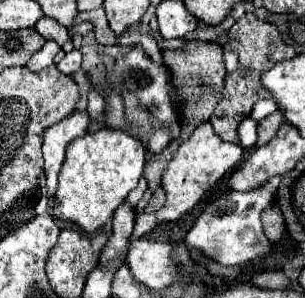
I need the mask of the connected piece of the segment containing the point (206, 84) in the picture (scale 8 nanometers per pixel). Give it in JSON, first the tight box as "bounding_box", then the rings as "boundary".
{"bounding_box":[163,41,225,145],"boundary":[[[187,41],[185,47],[181,49],[167,49],[163,51],[163,63],[173,71],[173,85],[177,91],[177,99],[181,101],[181,109],[179,109],[179,121],[181,121],[181,135],[177,139],[177,143],[181,145],[183,141],[187,141],[191,137],[191,133],[205,123],[217,103],[223,97],[223,77],[225,77],[225,65],[223,65],[223,49],[217,43],[209,43],[209,41]]]}

